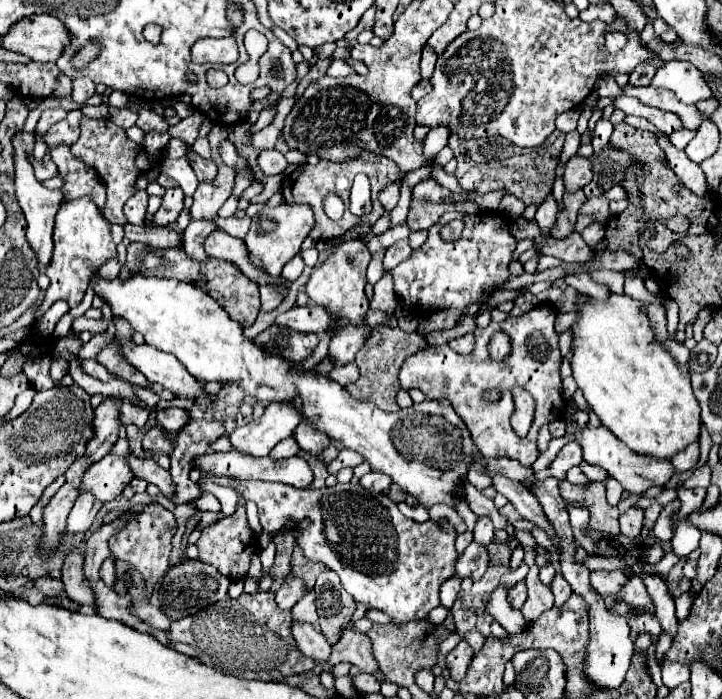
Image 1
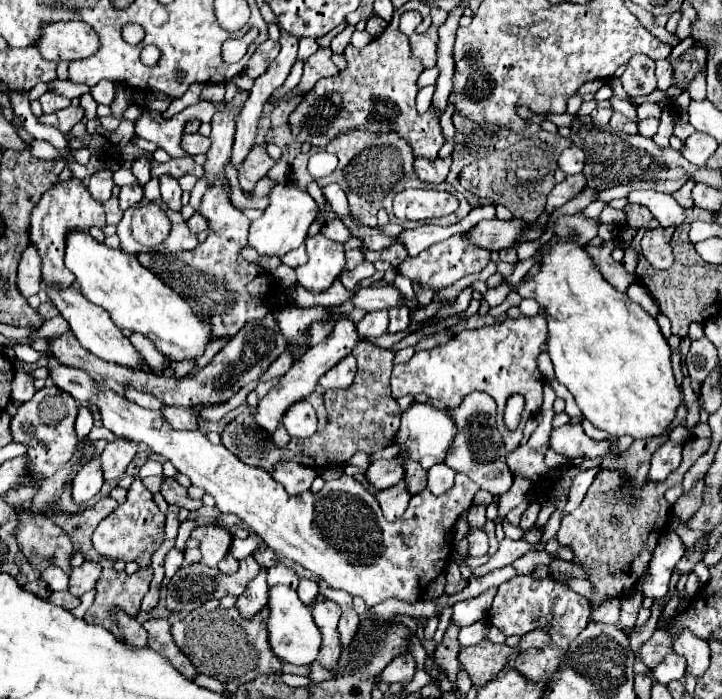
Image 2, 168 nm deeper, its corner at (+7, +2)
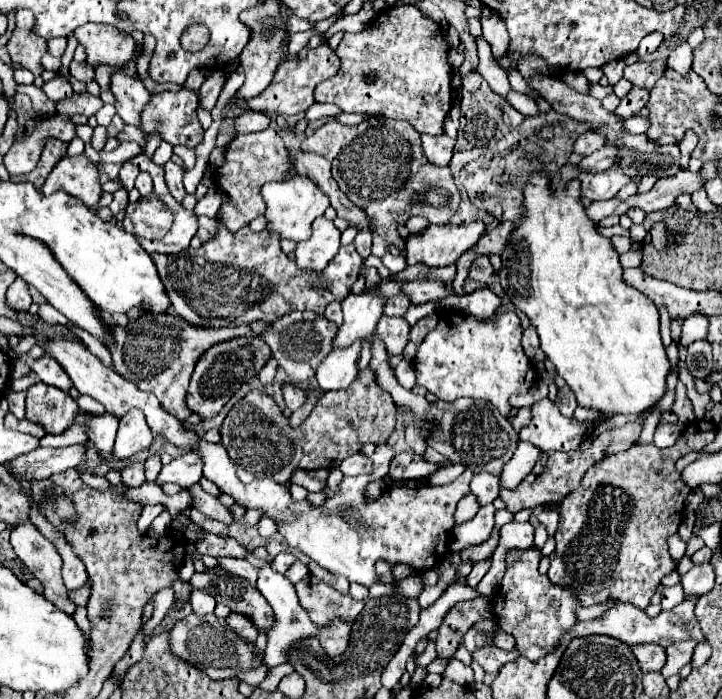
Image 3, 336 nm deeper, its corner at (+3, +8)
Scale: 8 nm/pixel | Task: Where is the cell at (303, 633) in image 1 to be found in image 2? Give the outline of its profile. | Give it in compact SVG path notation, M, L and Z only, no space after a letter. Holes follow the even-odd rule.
M272 586L268 588L268 642L272 652L282 660L282 662L294 665L308 665L317 659L320 650L320 630L314 624L312 612L308 606L298 598L296 590L288 586Z

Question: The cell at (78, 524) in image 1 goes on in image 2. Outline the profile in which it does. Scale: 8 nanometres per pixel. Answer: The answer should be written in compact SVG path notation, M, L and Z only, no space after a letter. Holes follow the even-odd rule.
M94 456L82 466L82 470L72 480L74 500L76 502L92 500L100 492L102 484L104 484L104 478L102 478L102 468L100 468L100 458Z

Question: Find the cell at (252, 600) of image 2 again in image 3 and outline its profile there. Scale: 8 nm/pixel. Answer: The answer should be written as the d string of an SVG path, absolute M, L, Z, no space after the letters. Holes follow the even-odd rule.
M230 612L230 616L226 618L228 626L238 632L240 636L244 636L248 642L256 642L256 636L258 636L258 628L256 624L252 624L252 618L250 616L240 616L240 612Z

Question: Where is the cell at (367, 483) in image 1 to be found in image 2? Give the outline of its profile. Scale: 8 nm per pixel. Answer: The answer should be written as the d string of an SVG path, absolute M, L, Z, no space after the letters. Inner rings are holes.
M374 460L366 470L368 480L376 490L384 490L390 486L396 486L404 478L404 466L396 460Z

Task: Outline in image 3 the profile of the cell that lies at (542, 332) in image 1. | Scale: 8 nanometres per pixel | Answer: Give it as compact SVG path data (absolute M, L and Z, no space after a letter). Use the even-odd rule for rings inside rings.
M446 312L440 316L438 326L418 346L414 358L416 382L446 402L462 396L488 400L508 418L512 410L510 396L526 394L538 382L520 344L522 330L516 312L506 312L494 320L478 320L460 312Z

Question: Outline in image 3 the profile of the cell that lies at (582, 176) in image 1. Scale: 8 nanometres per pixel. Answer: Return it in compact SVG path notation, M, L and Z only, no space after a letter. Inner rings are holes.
M584 132L576 142L574 142L574 152L580 156L590 156L598 148L604 146L604 138L594 132Z

